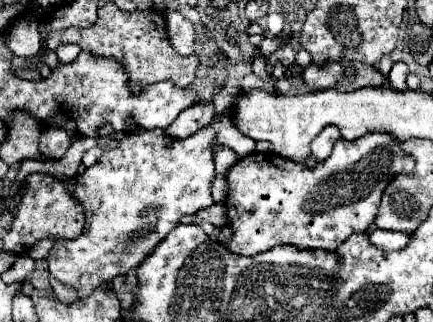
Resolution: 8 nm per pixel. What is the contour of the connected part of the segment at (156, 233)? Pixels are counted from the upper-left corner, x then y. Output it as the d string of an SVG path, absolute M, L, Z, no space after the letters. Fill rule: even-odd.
M229 109L213 117L213 121L207 127L199 129L195 135L187 139L169 139L165 131L157 129L153 131L141 129L123 135L119 149L105 151L95 165L87 167L81 175L77 175L73 197L79 201L79 205L85 211L85 227L83 233L75 239L55 241L47 257L51 277L73 287L79 297L89 297L89 293L93 293L99 285L109 283L117 275L125 275L137 269L137 265L141 265L141 261L179 223L183 215L193 215L213 205L211 197L211 187L215 179L213 155L219 145L233 149L237 155L249 155L255 151L255 141L251 137L245 137L243 133L237 133L237 127L233 125L233 121L229 121Z

